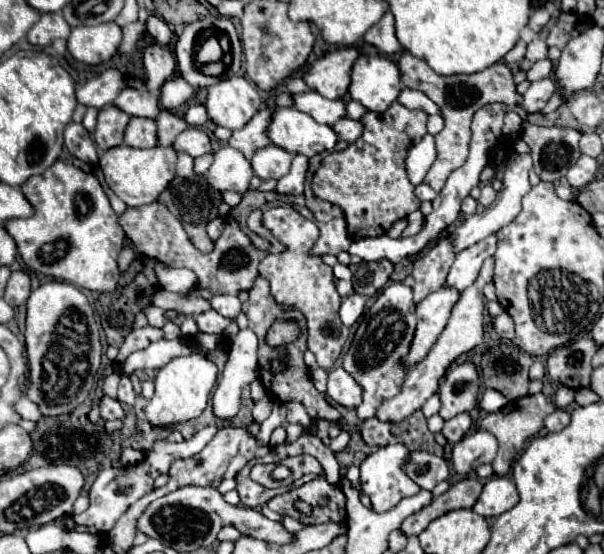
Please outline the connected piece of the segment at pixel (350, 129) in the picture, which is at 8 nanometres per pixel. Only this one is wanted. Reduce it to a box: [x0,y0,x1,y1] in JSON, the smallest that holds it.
[332,117,362,143]

